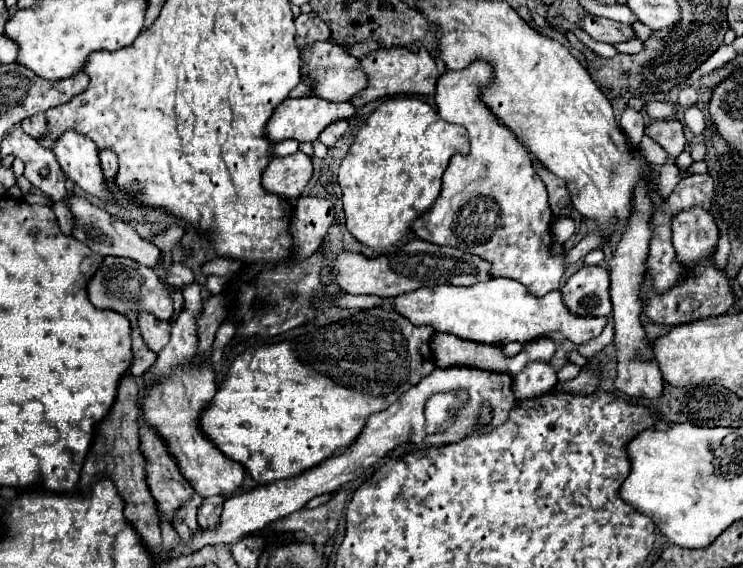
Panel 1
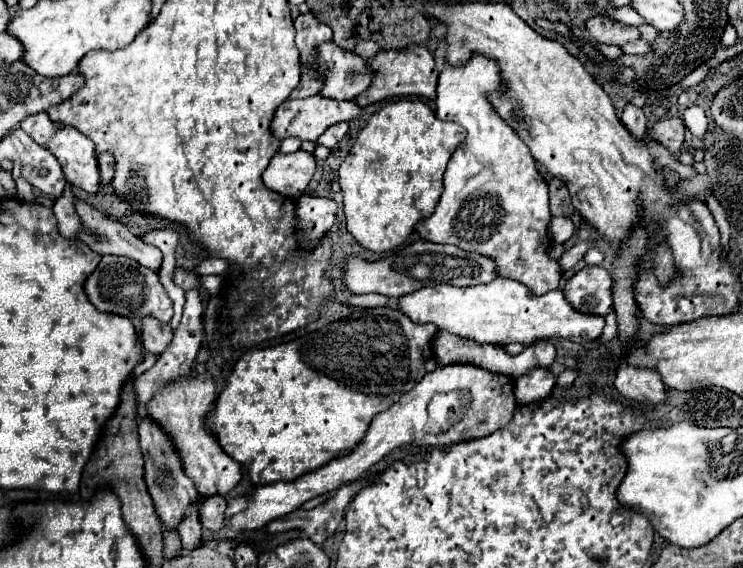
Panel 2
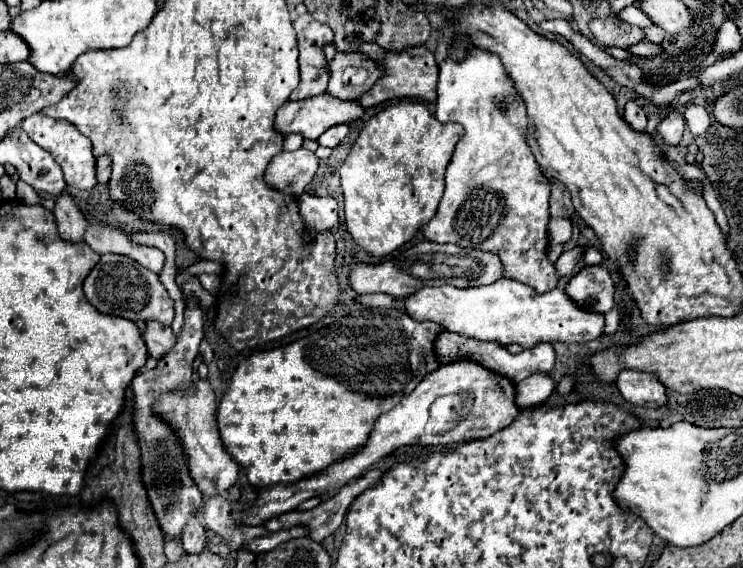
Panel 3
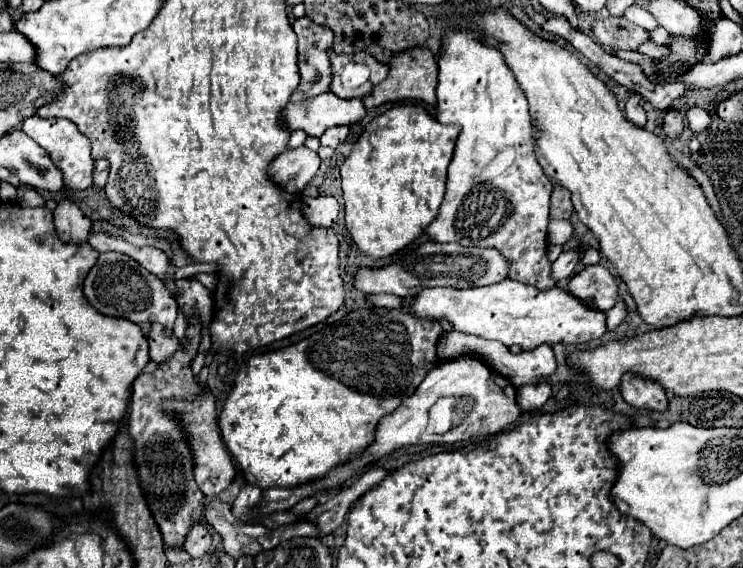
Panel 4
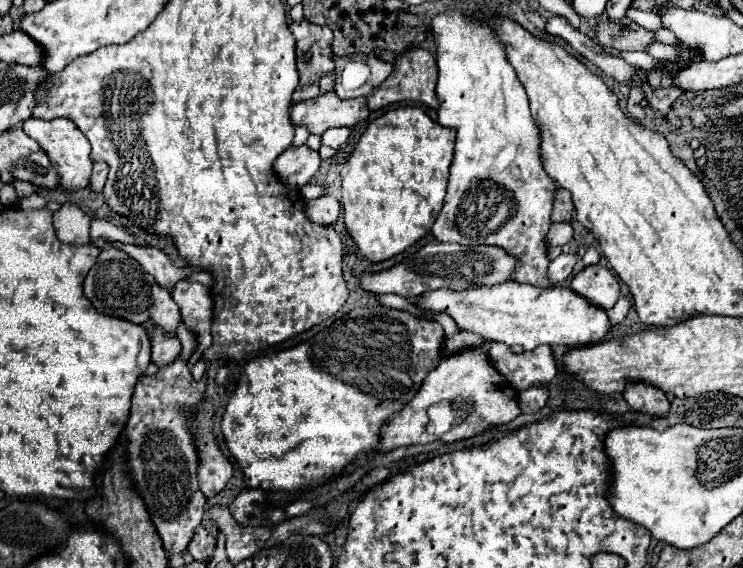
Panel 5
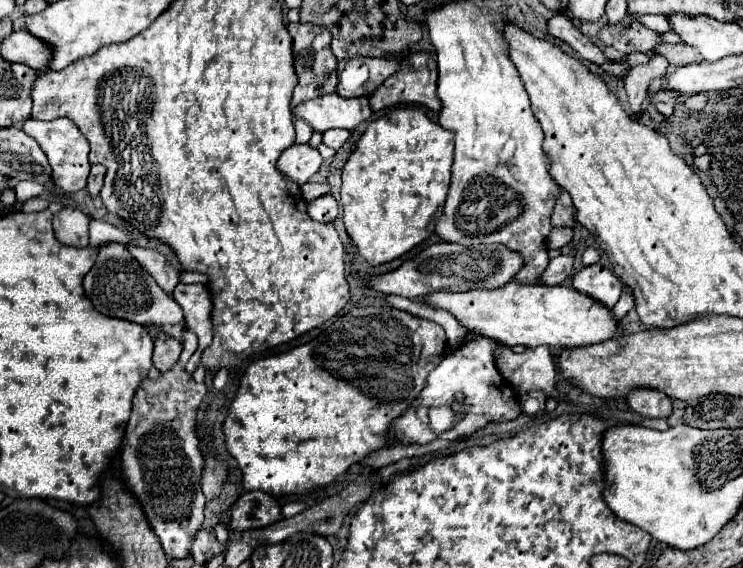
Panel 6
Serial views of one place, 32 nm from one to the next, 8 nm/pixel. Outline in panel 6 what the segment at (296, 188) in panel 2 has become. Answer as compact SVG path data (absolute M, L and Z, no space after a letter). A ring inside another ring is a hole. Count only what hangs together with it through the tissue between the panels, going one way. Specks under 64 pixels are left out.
M294 144L286 148L286 152L282 152L278 160L278 168L296 184L308 182L310 176L318 172L320 164L322 164L322 156L310 144Z

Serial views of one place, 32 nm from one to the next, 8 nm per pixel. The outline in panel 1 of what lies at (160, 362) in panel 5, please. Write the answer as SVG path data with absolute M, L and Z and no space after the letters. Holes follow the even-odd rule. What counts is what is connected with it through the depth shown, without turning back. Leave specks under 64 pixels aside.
M140 314L138 320L140 320L140 330L146 346L158 354L168 344L170 322L162 322L152 314Z

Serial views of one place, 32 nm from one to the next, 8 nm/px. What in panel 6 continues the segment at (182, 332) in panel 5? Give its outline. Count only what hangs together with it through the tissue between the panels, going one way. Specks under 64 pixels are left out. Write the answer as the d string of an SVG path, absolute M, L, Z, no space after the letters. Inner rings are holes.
M186 330L183 334L184 344L183 350L179 358L179 362L186 365L192 354L196 351L198 347L198 338L190 330Z

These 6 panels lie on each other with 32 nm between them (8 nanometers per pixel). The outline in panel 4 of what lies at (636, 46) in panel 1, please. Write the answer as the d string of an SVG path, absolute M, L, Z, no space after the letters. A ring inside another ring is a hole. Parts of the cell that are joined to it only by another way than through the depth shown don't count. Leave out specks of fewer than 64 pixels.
M646 42L646 44L642 44L642 48L640 48L638 52L646 54L646 56L650 56L650 58L654 58L654 60L660 60L660 58L668 56L670 48L668 48L668 46L664 46L664 44L656 44L656 42Z

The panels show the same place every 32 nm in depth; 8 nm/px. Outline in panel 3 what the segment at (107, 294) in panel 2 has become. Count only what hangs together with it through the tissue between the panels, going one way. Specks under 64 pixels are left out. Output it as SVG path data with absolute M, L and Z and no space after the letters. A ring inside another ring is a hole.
M102 254L100 262L92 268L88 278L84 280L84 294L88 302L92 302L92 306L98 308L102 314L122 316L132 322L158 320L168 326L174 320L174 300L168 296L160 278L154 272L148 272L140 264L136 264L128 256Z

